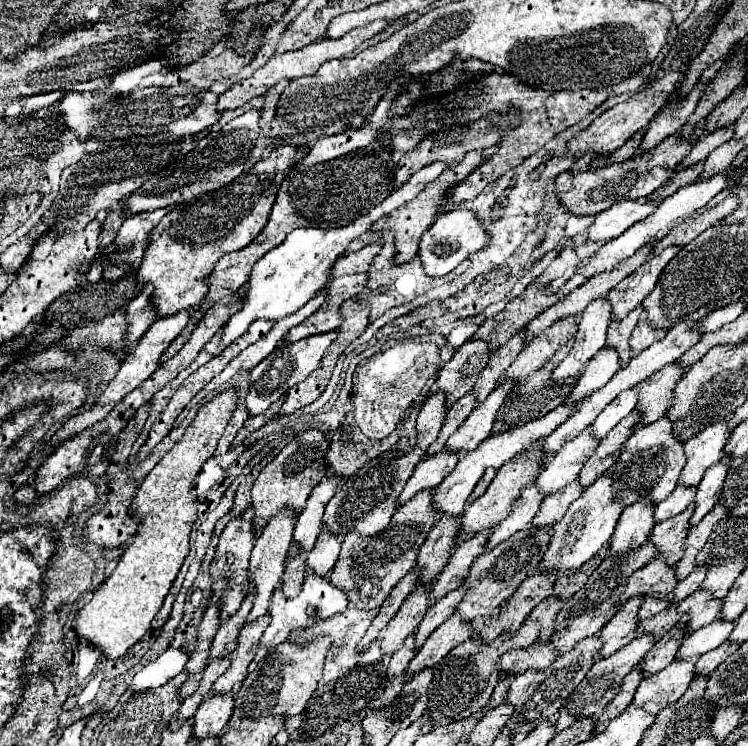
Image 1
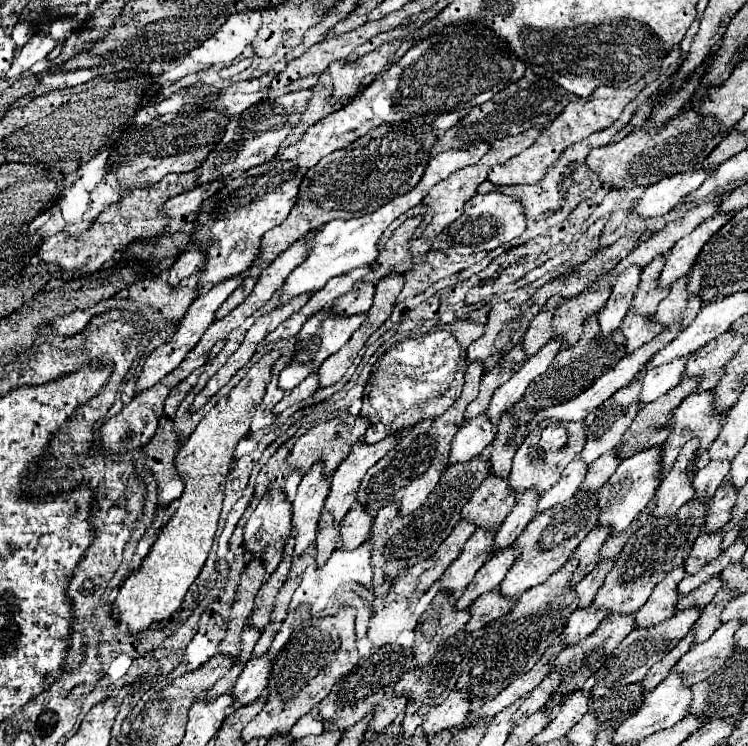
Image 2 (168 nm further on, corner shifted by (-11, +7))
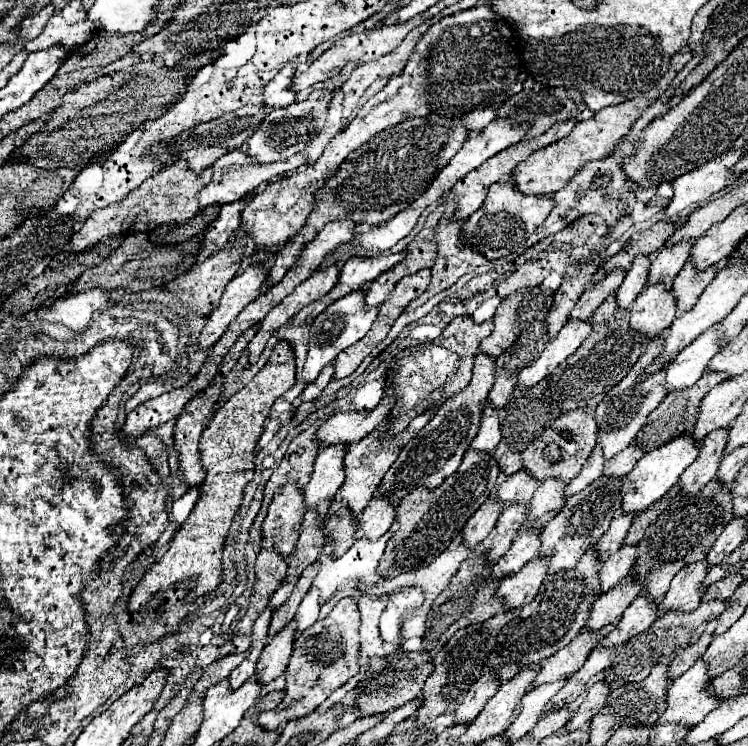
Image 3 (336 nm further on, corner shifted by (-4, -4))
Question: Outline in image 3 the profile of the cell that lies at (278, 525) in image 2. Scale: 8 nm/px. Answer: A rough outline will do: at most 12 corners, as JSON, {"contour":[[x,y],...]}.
{"contour":[[296,483],[274,493],[262,539],[292,553],[304,517]]}

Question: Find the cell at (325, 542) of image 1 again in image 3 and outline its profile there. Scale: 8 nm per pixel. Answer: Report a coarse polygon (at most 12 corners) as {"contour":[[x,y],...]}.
{"contour":[[374,497],[356,521],[358,537],[374,541],[394,523],[394,505]]}

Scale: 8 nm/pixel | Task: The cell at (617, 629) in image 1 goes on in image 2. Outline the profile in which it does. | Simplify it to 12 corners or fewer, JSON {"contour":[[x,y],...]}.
{"contour":[[675,566],[635,612],[637,628],[665,622],[681,600],[685,568]]}

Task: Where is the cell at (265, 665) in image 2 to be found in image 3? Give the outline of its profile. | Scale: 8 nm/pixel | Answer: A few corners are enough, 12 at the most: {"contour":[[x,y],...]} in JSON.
{"contour":[[290,621],[260,653],[256,679],[268,685],[284,673],[296,637]]}

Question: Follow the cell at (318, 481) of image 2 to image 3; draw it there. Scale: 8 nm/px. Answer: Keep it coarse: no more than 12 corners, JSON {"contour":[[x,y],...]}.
{"contour":[[344,447],[318,453],[302,487],[304,507],[318,521],[344,481]]}

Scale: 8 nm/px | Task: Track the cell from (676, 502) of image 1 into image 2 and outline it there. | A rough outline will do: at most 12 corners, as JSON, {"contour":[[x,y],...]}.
{"contour":[[711,460],[695,472],[695,494],[711,498],[723,484],[731,460]]}

